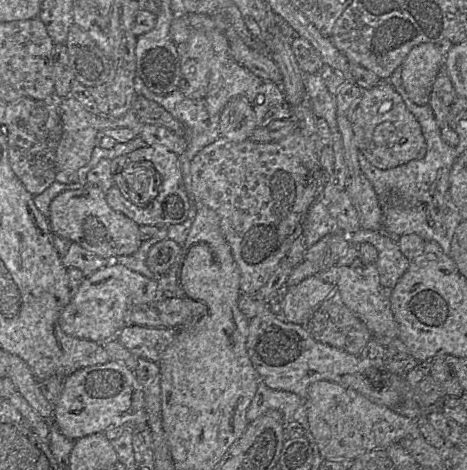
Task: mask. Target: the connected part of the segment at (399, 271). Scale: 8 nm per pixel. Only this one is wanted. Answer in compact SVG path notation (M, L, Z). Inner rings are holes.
M360 229L348 235L352 245L372 244L378 251L375 265L379 272L380 283L390 291L409 267L410 260L401 252L397 239L383 231Z

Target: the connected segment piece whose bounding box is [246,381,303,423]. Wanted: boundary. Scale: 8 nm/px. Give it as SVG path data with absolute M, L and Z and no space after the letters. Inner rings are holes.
M261 381L247 409L246 419L251 423L267 411L276 410L282 414L286 422L292 420L294 412L302 403L303 399L297 394L271 389Z

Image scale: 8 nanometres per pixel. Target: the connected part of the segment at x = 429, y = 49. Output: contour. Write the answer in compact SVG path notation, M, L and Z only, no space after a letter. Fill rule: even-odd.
M435 43L414 47L401 64L402 83L411 101L427 105L432 86L443 66L444 57Z

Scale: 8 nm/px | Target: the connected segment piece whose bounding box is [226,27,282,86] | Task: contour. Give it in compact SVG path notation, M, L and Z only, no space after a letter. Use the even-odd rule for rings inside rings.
M232 27L227 29L226 36L229 40L229 55L236 63L257 78L281 86L282 74L268 53L250 49Z

